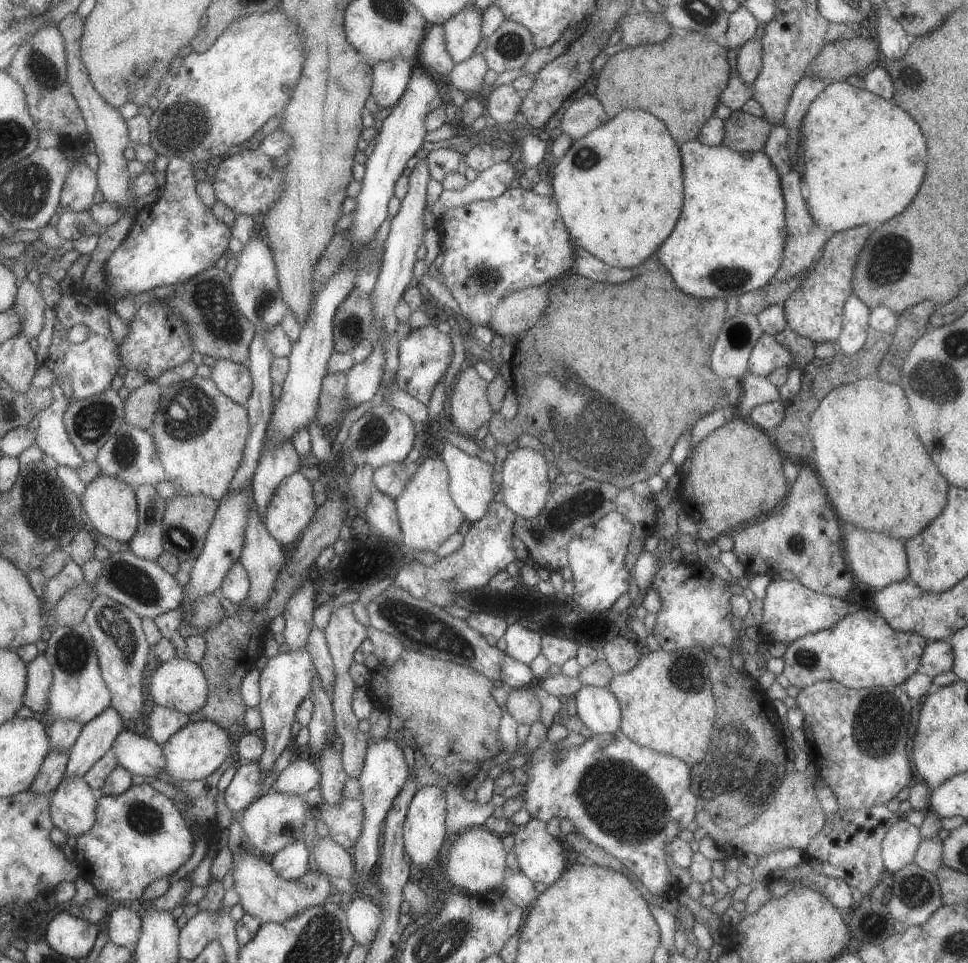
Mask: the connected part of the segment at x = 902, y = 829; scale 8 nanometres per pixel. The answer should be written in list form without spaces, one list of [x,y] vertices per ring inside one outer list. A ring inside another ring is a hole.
[[[900,816],[899,820],[887,831],[881,843],[881,858],[884,867],[894,873],[906,864],[913,863],[914,852],[921,839],[919,829]]]

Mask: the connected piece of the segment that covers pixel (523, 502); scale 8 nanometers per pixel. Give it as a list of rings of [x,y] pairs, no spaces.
[[[516,447],[507,453],[497,476],[497,489],[501,491],[501,502],[516,517],[530,519],[540,514],[553,487],[547,479],[549,465],[543,455],[533,449]]]

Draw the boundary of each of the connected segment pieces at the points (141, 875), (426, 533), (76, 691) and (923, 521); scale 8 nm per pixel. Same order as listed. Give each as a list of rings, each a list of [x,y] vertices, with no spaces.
[[[141,783],[131,785],[117,796],[104,797],[97,793],[93,826],[84,835],[76,838],[76,845],[70,854],[76,863],[78,876],[90,882],[97,894],[117,903],[132,902],[141,898],[150,882],[179,873],[185,861],[192,856],[193,845],[194,834],[175,802],[169,796],[156,791],[149,783]]]
[[[436,453],[433,456],[428,456],[416,466],[409,482],[405,484],[403,492],[394,498],[398,523],[403,535],[401,542],[411,552],[435,552],[442,542],[457,532],[457,528],[465,520],[463,513],[451,500],[448,484],[448,470]]]
[[[85,623],[52,628],[44,655],[51,665],[52,674],[52,685],[48,692],[43,719],[46,723],[59,719],[73,719],[83,726],[110,706],[110,694],[101,678],[94,642]]]
[[[874,372],[864,379],[829,391],[810,415],[809,435],[815,446],[815,458],[813,454],[810,458],[813,462],[811,467],[817,470],[841,525],[849,522],[857,529],[875,530],[889,538],[903,538],[904,542],[919,534],[921,528],[925,528],[945,508],[947,482],[933,466],[919,438],[913,434],[907,410],[905,394],[899,384],[885,382]]]

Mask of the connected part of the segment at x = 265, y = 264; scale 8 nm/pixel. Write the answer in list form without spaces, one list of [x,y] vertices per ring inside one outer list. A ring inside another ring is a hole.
[[[255,235],[251,237],[237,254],[233,255],[237,261],[236,269],[230,276],[230,289],[237,310],[256,329],[263,325],[277,325],[281,320],[286,304],[281,298],[277,284],[276,266],[269,248],[263,247],[261,239]]]

